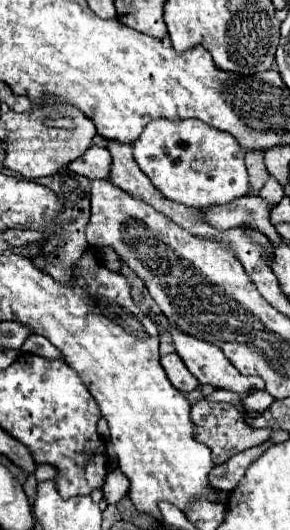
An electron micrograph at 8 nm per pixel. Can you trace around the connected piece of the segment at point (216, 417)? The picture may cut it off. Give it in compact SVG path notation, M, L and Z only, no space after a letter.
M201 399L191 407L191 421L195 425L195 439L211 449L213 465L221 465L229 461L239 451L245 451L249 447L261 445L269 439L271 429L253 429L245 423L245 417L241 411L237 411L231 403L209 403Z

